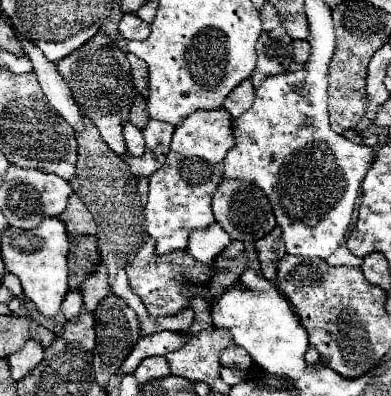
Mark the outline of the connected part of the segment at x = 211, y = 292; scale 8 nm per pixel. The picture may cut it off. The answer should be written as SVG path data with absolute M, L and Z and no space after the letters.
M149 237L145 241L145 245L137 251L135 259L125 267L127 275L129 275L129 285L131 289L143 299L147 311L151 315L175 315L177 311L189 307L189 299L191 297L205 297L209 301L209 305L217 303L223 287L233 285L241 271L249 267L247 265L247 257L239 255L235 259L225 259L225 257L217 257L211 265L201 265L197 263L189 251L175 251L169 255L155 255L155 241Z

